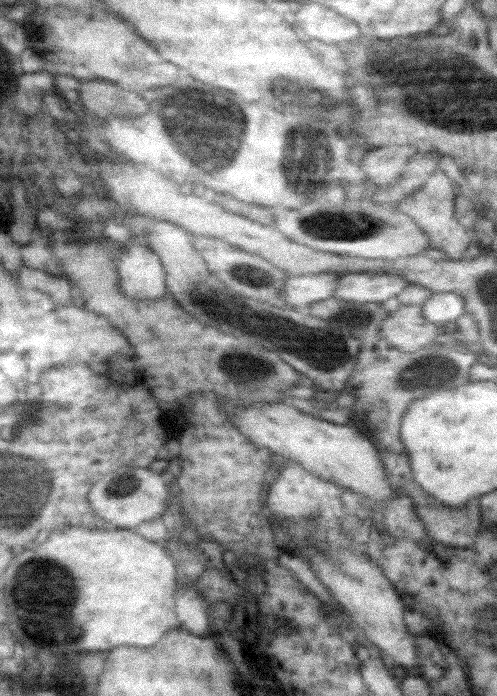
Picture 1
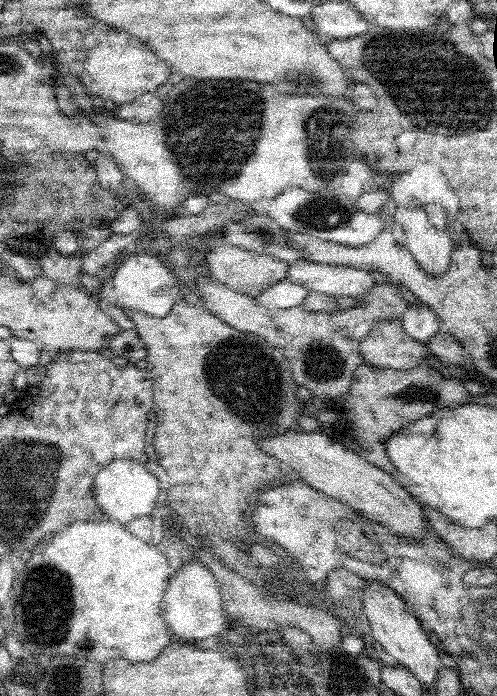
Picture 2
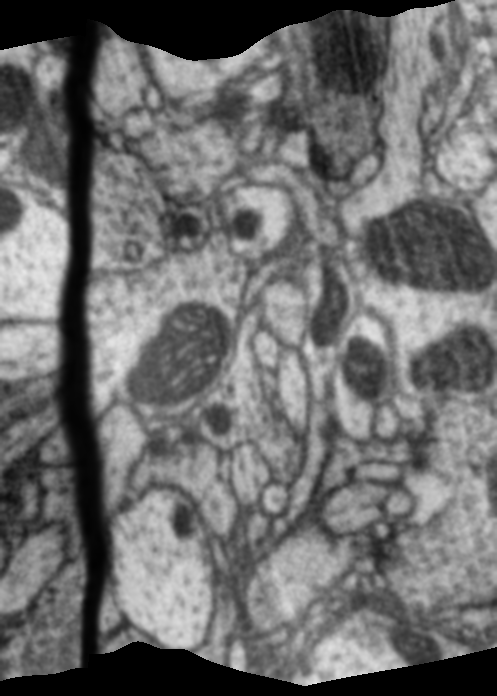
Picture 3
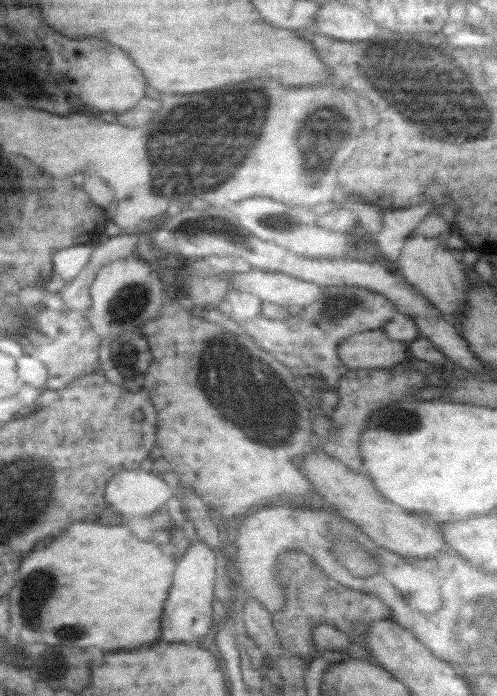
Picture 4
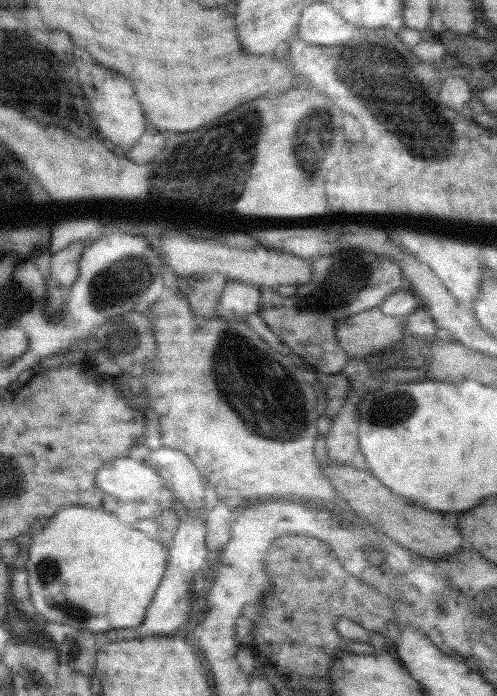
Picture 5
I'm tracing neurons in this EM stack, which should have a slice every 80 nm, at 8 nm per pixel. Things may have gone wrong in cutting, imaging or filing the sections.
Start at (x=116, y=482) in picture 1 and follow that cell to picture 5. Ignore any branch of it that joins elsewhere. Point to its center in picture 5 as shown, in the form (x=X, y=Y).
(x=126, y=479)

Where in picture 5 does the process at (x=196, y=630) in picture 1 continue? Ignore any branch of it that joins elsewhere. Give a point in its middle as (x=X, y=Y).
(x=170, y=607)

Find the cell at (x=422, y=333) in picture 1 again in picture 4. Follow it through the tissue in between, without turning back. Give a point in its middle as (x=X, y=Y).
(x=367, y=350)

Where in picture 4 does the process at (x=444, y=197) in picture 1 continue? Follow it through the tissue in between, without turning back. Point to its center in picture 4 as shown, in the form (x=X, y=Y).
(x=434, y=271)

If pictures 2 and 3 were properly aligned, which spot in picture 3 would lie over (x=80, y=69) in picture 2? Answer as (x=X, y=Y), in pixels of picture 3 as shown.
(x=460, y=129)

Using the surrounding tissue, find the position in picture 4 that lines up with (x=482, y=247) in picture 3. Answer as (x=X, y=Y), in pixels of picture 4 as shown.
(x=224, y=93)

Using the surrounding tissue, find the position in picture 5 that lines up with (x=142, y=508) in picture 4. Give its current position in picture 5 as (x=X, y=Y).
(x=133, y=495)

